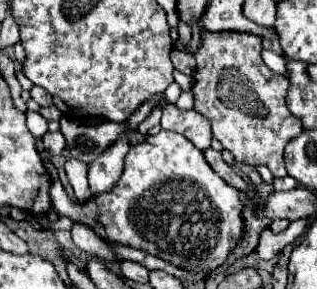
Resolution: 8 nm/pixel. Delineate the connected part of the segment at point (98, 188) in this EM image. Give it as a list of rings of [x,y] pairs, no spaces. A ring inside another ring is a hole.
[[[128,137],[126,141],[120,141],[114,145],[114,149],[108,149],[98,157],[98,161],[92,161],[88,165],[88,181],[90,181],[90,191],[92,195],[102,195],[108,193],[116,181],[122,177],[124,171],[124,157],[128,153]]]

